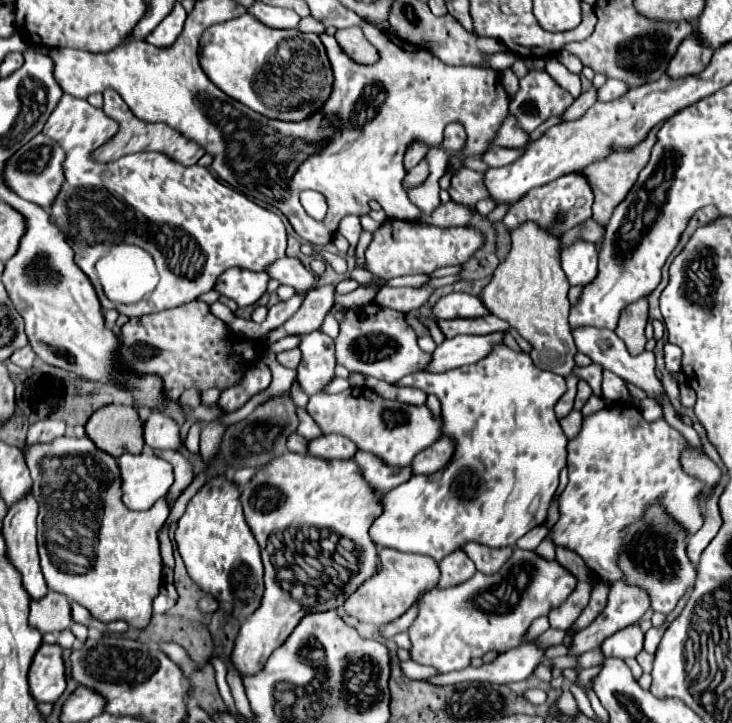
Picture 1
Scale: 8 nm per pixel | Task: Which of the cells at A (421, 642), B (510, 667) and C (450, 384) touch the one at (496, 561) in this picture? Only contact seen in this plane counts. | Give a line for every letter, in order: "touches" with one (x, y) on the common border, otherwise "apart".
A: touches (500, 568)
B: apart
C: touches (488, 546)

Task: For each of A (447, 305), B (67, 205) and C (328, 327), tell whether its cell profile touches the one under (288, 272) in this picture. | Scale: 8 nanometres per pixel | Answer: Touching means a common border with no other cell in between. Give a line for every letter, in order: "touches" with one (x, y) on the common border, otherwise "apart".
A: apart
B: touches (275, 261)
C: apart

